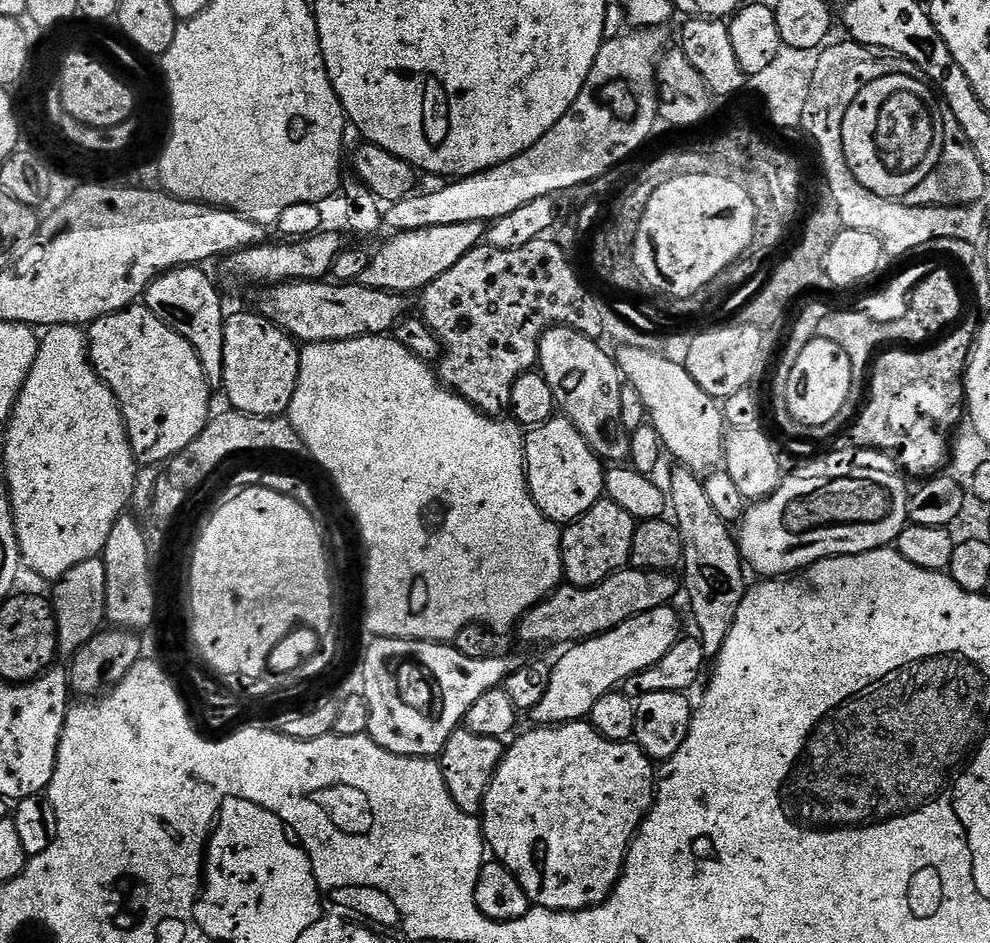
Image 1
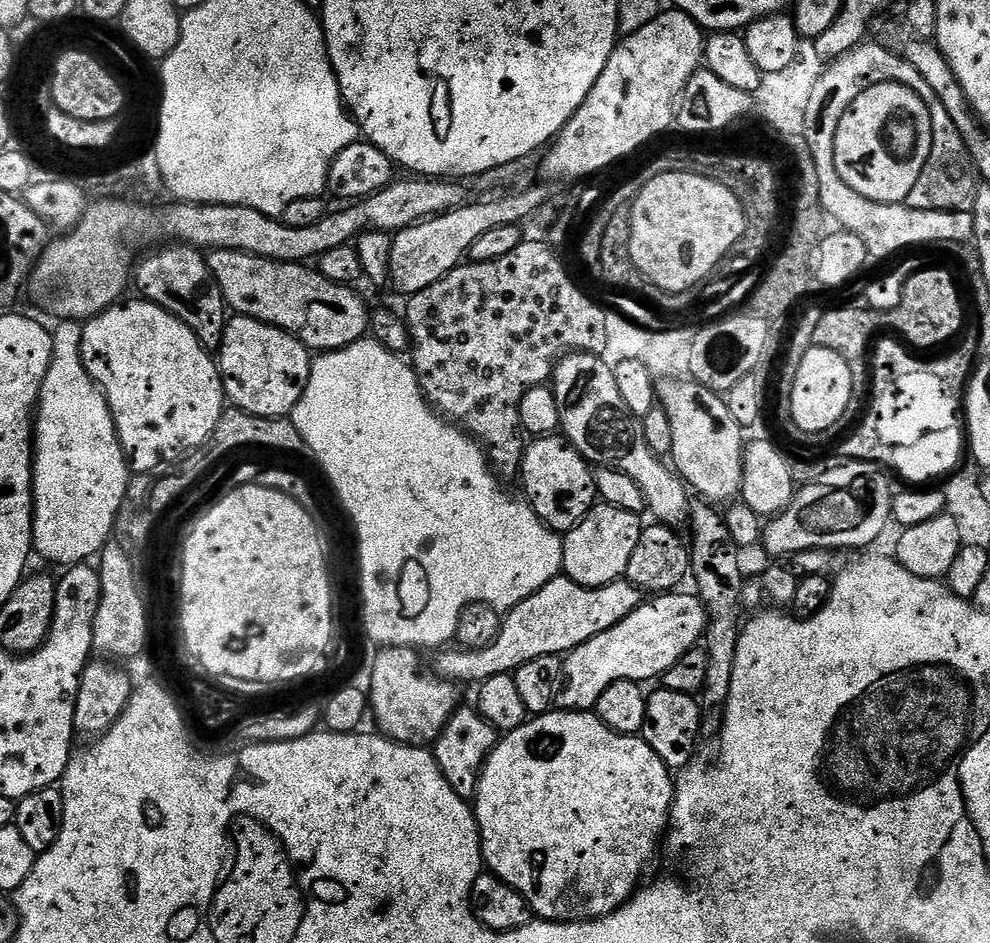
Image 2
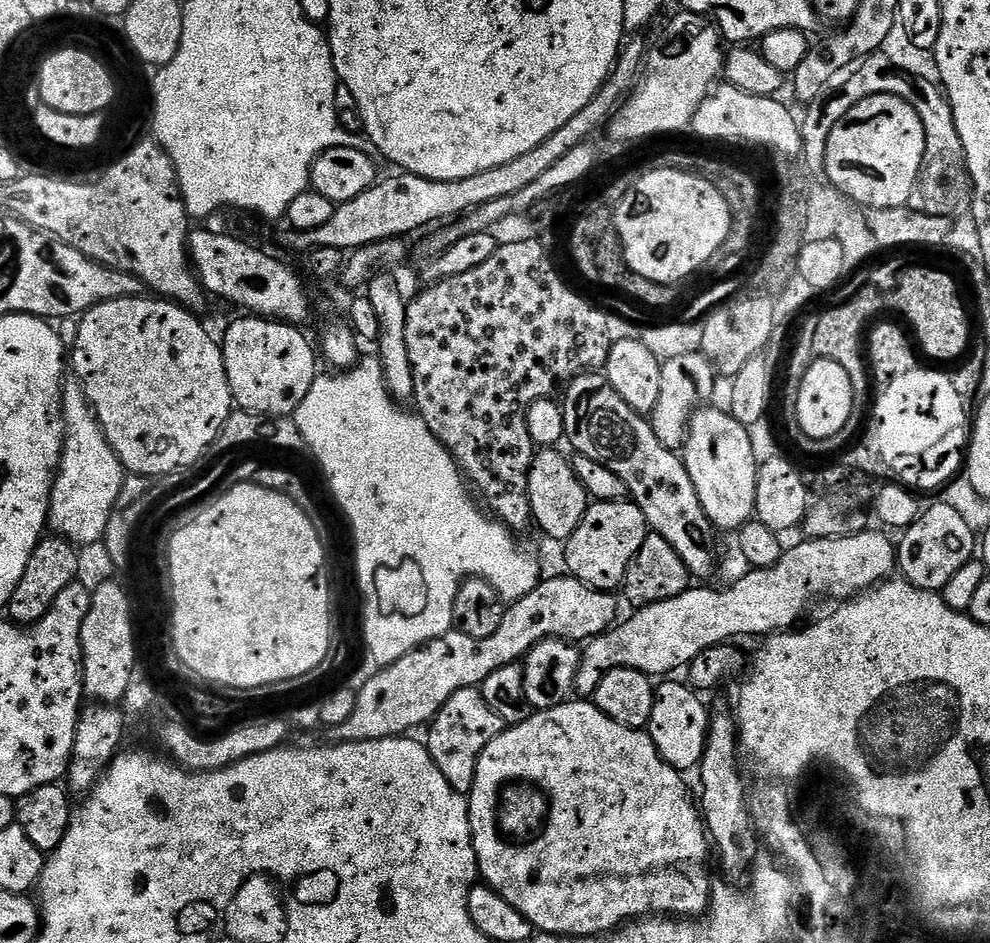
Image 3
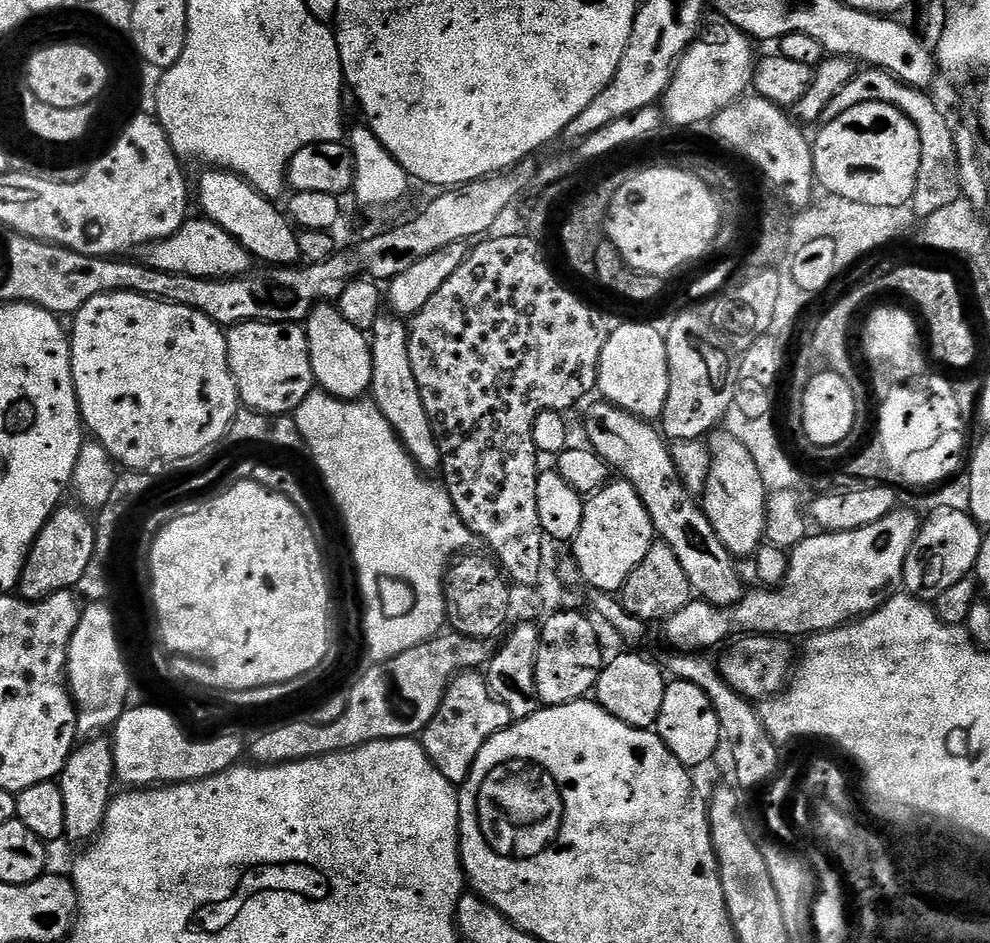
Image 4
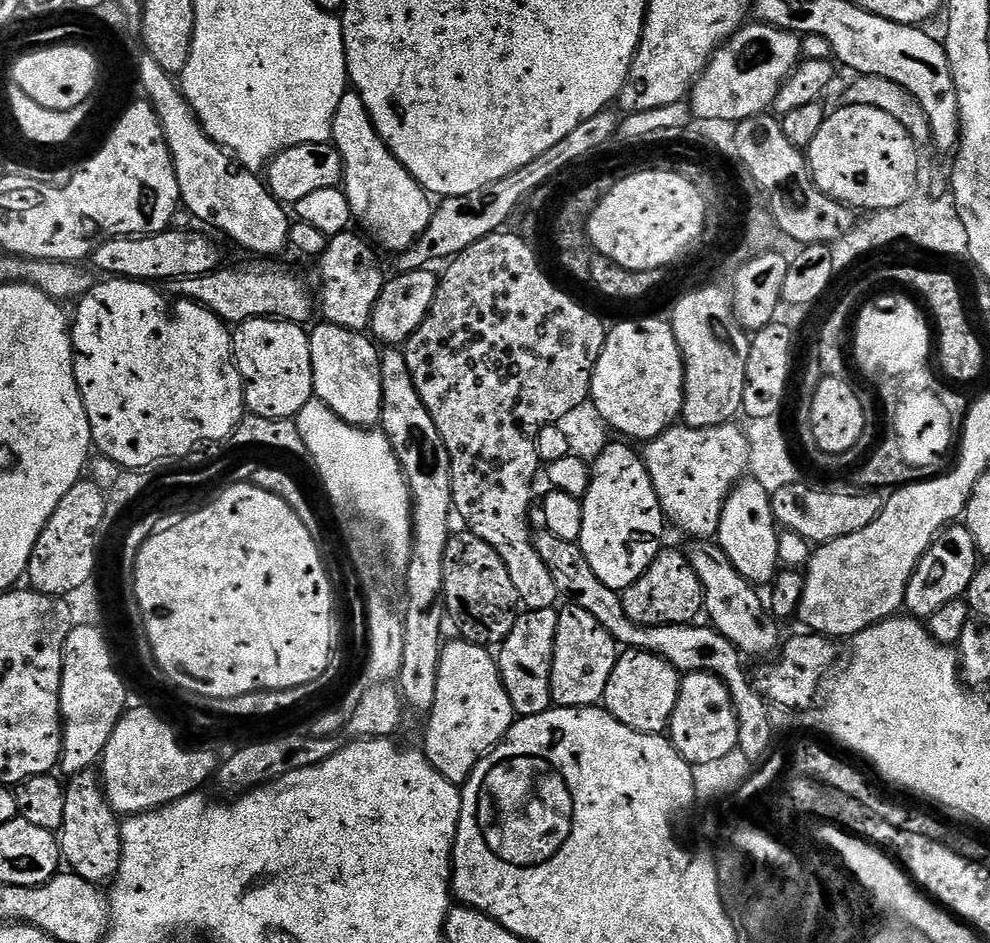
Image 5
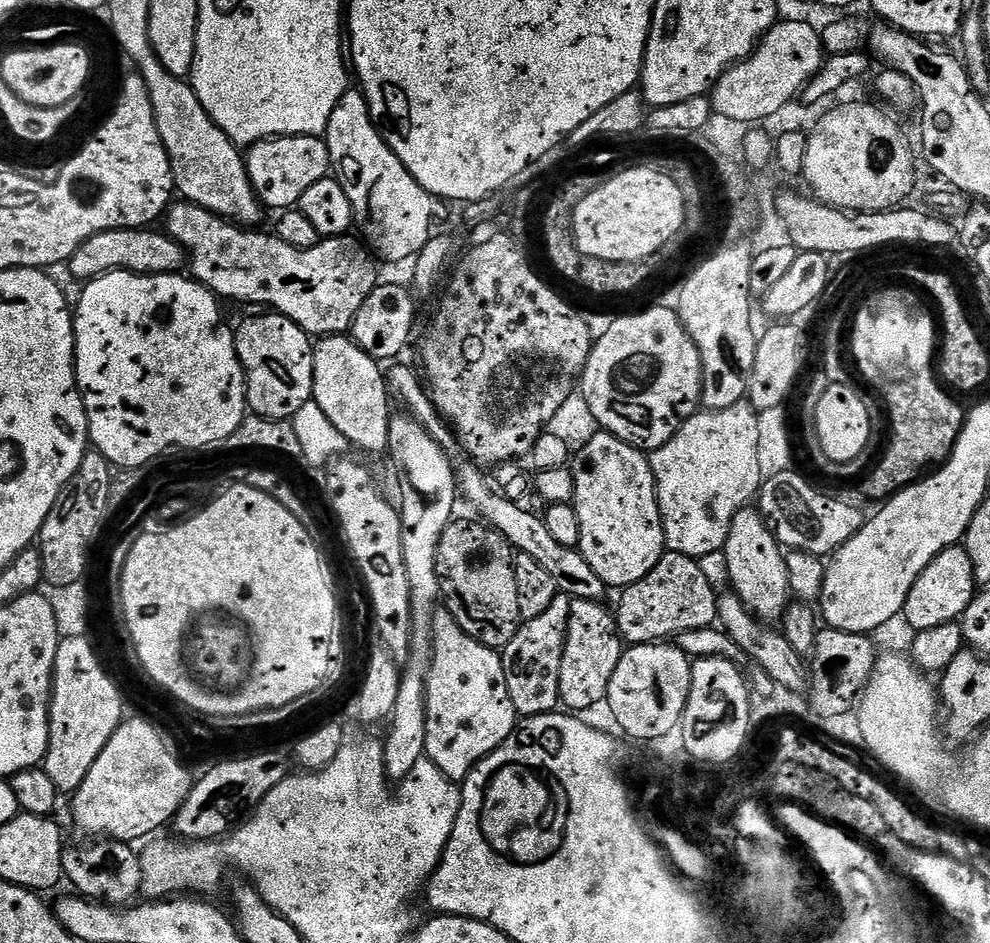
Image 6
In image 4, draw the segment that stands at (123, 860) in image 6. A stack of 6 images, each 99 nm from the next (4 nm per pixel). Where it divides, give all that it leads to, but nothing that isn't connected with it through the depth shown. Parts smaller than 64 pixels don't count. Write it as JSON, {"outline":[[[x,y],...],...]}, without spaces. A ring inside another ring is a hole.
{"outline":[[[92,738],[73,748],[68,764],[58,777],[62,799],[66,806],[64,834],[69,841],[72,839],[91,842],[100,835],[100,827],[104,824],[108,803],[114,795],[112,784],[114,785],[116,779],[115,756],[112,753],[111,739]]]}

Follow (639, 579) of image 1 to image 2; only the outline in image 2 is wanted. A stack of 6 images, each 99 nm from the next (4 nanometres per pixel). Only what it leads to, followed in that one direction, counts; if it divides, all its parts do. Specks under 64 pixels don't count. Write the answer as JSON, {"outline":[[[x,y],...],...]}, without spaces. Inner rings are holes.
{"outline":[[[561,574],[506,613],[500,621],[498,638],[494,638],[490,646],[482,650],[465,650],[452,646],[437,651],[434,671],[446,680],[461,685],[479,686],[486,678],[494,678],[494,674],[514,674],[526,662],[534,662],[534,658],[563,657],[582,646],[582,642],[598,638],[598,634],[610,630],[610,626],[618,626],[622,618],[630,618],[630,614],[638,610],[640,603],[640,589],[626,578],[615,580],[601,588],[583,588],[578,582]],[[448,650],[449,652],[444,652]]]}

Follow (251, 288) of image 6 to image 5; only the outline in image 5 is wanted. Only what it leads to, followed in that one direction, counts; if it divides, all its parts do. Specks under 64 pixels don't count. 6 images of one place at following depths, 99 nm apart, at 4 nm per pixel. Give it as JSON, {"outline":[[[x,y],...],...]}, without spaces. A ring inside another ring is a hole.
{"outline":[[[345,230],[329,239],[327,250],[318,258],[318,308],[324,311],[323,319],[327,323],[348,328],[351,332],[367,333],[372,326],[374,306],[378,302],[378,294],[382,294],[384,289],[386,275],[380,269],[377,249],[363,235],[360,236],[355,236],[352,230]]]}

